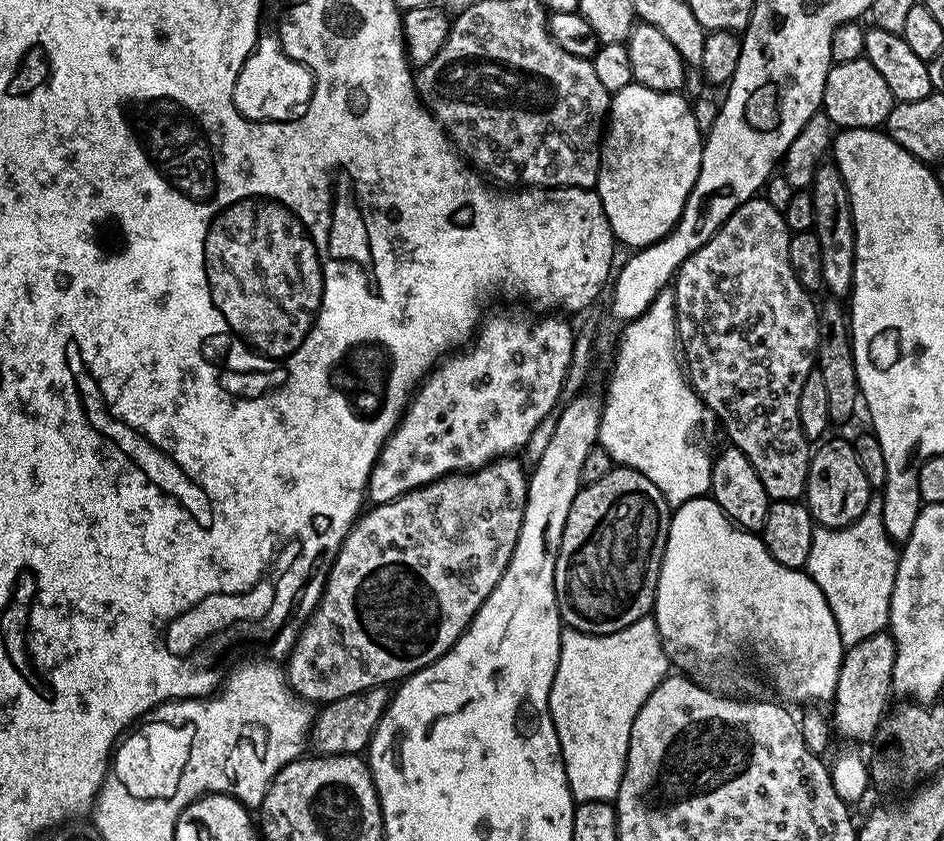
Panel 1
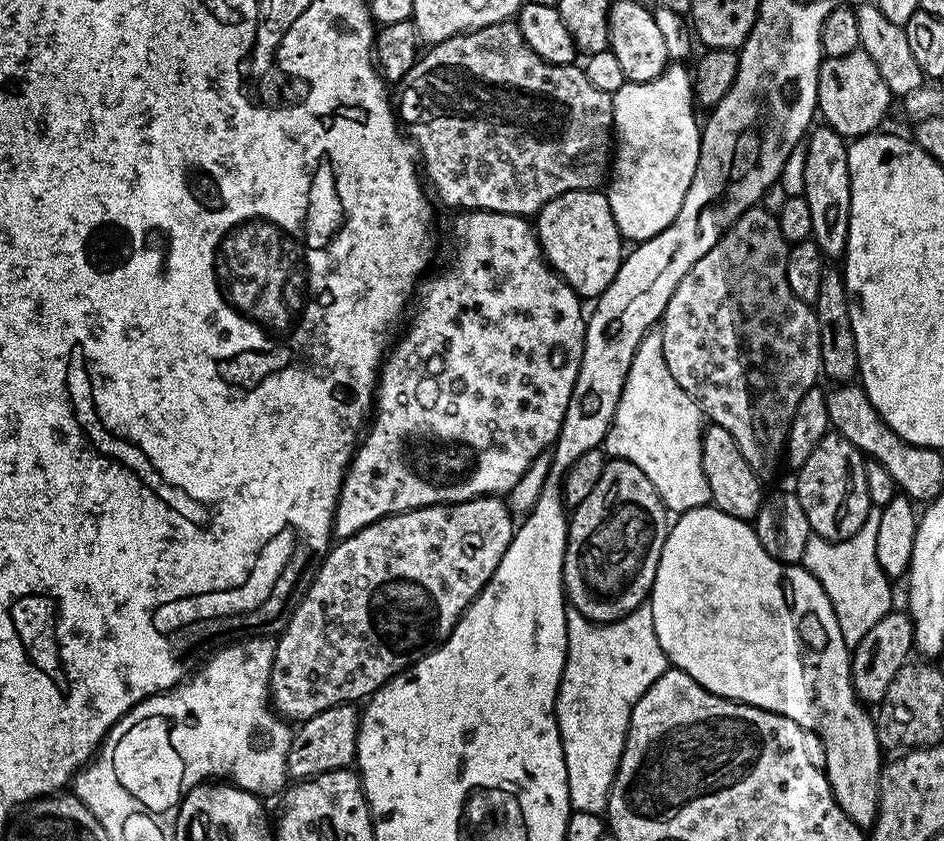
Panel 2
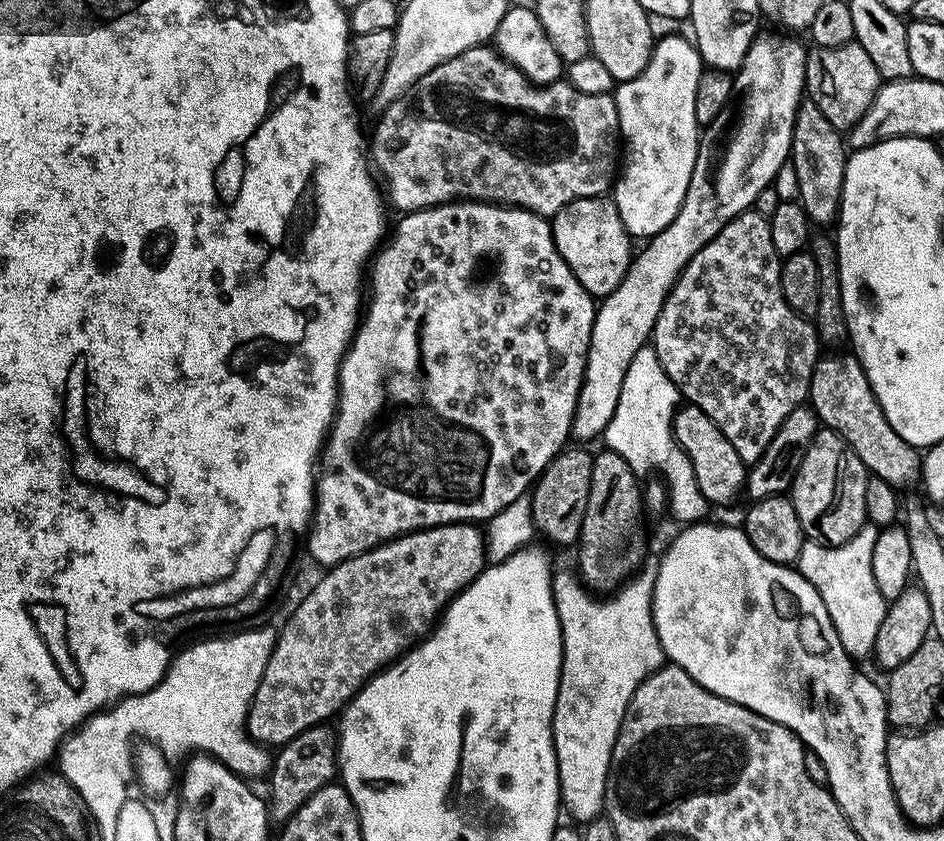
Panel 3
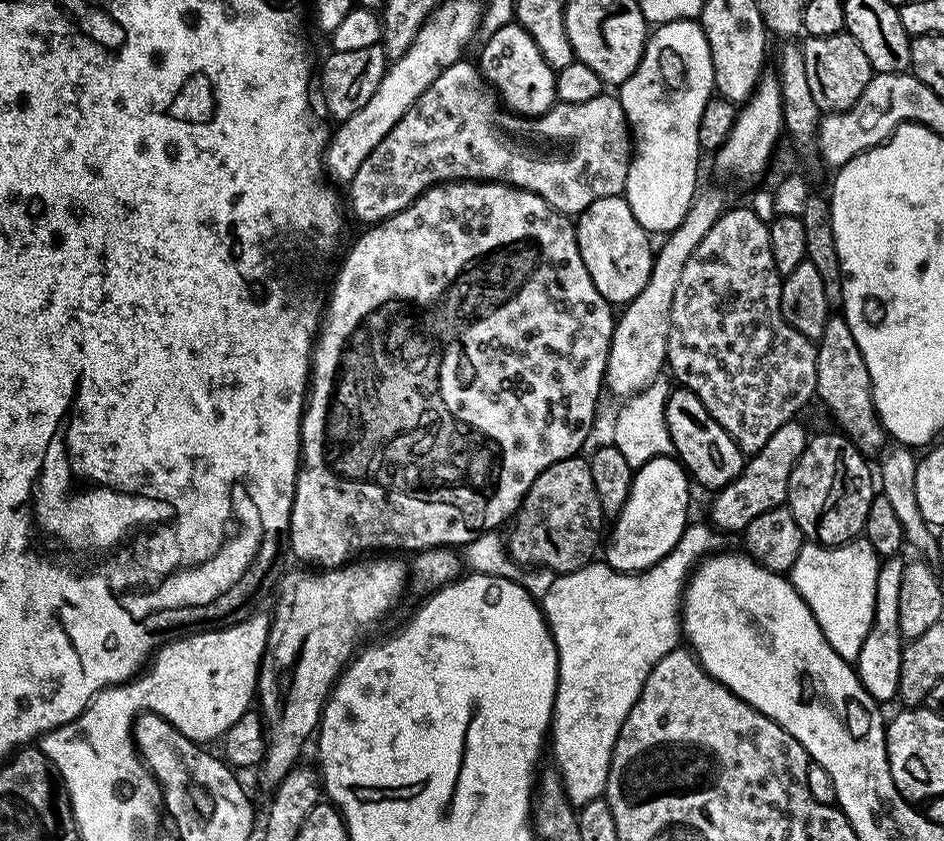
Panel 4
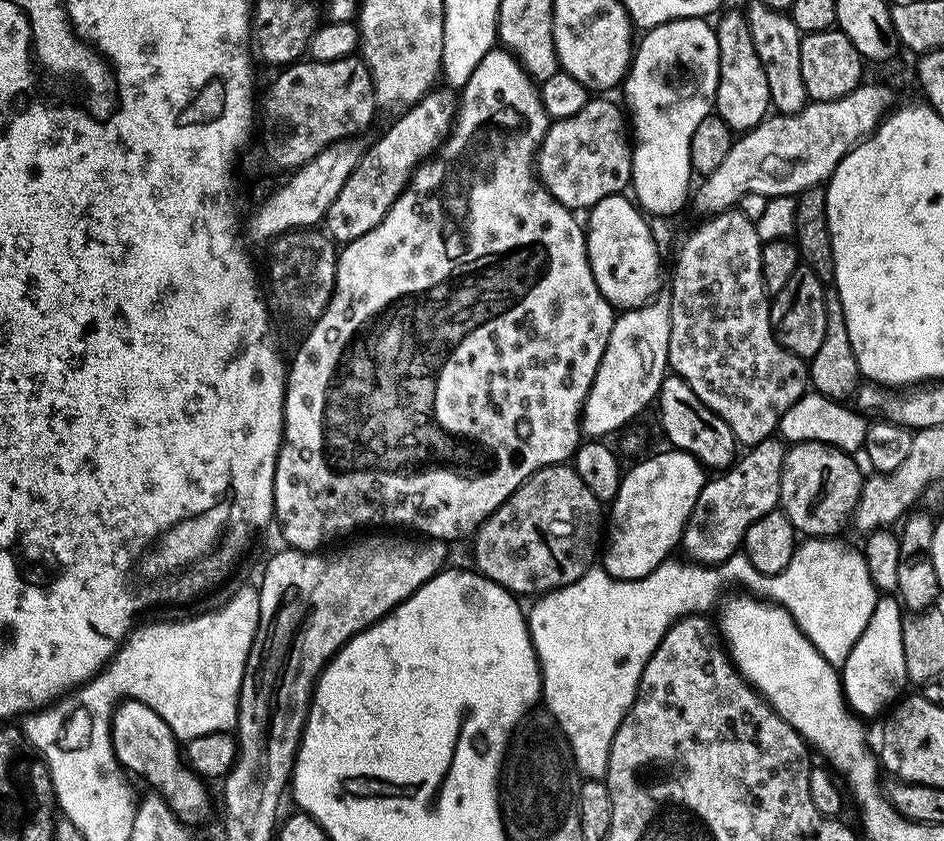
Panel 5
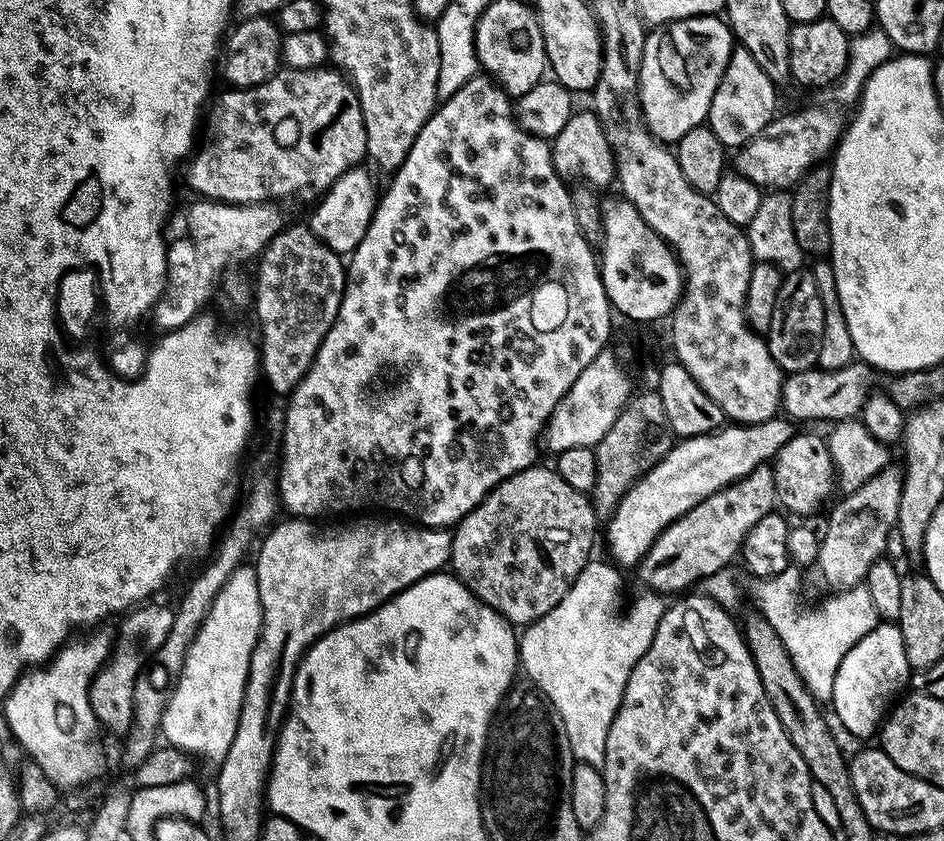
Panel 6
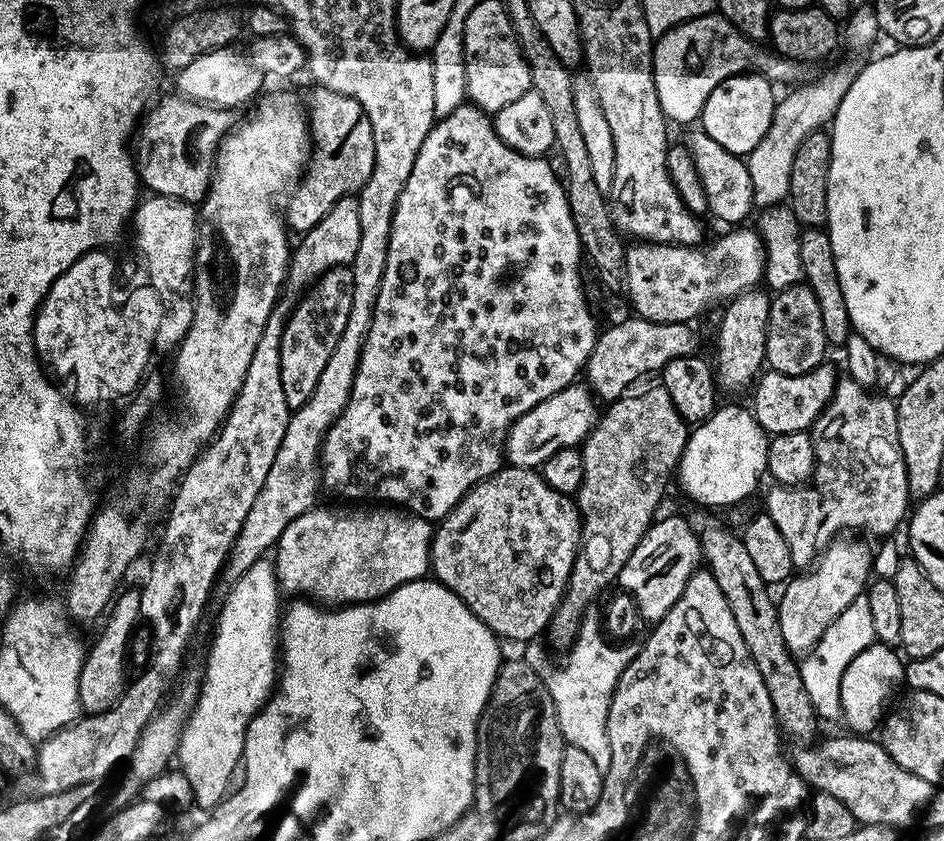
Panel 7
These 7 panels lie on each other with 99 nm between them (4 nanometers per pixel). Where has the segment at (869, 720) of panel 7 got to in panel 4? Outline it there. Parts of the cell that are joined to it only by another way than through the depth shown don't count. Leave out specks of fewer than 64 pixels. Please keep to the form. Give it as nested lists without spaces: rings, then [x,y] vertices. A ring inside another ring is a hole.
[[[892,554],[881,563],[876,583],[874,622],[860,651],[860,658],[854,664],[856,671],[860,673],[862,686],[877,702],[895,701],[898,696],[900,653],[902,651],[902,637],[898,626],[898,594],[902,590],[902,570],[905,565],[905,561],[899,560],[900,558],[899,555]]]

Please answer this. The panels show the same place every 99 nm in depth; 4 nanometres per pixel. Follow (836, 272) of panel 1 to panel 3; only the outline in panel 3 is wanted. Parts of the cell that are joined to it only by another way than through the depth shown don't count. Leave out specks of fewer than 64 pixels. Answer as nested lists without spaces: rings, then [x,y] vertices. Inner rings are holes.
[[[801,100],[794,122],[790,162],[794,166],[794,174],[798,174],[798,202],[806,210],[813,225],[828,224],[831,220],[833,223],[839,217],[846,163],[844,148],[846,140],[841,129],[830,126],[826,114],[822,114],[822,110],[818,110],[812,100]]]

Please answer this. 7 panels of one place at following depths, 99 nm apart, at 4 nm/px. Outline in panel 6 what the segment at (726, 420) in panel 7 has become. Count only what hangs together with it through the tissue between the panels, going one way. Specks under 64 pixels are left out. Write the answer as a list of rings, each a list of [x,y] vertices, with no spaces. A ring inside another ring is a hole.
[[[775,416],[758,424],[728,424],[706,436],[689,436],[673,443],[672,449],[636,481],[612,512],[608,524],[608,552],[617,565],[639,565],[650,546],[674,521],[680,520],[710,494],[740,480],[762,463],[771,461],[778,450],[796,435],[795,423]]]

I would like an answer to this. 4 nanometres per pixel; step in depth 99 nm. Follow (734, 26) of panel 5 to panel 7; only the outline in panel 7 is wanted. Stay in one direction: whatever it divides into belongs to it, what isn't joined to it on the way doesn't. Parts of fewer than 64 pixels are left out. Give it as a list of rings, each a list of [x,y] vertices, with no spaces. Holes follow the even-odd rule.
[[[751,70],[726,78],[714,86],[714,90],[710,90],[710,98],[706,98],[700,111],[699,127],[710,134],[710,138],[714,138],[722,150],[730,150],[730,154],[735,156],[747,157],[770,128],[778,101],[772,88],[774,89],[773,81]]]

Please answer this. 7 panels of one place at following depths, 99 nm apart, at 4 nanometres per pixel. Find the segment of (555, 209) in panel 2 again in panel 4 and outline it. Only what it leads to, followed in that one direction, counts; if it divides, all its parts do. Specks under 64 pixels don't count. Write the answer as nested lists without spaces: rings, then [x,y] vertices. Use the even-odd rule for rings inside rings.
[[[623,195],[598,198],[594,202],[590,202],[586,211],[575,217],[574,231],[576,248],[580,251],[582,262],[590,274],[590,282],[594,282],[598,294],[602,294],[602,298],[613,306],[628,305],[633,297],[640,293],[650,278],[654,259],[654,244],[652,248],[651,242],[648,241],[651,240],[649,233],[645,232],[644,227],[634,218]]]

